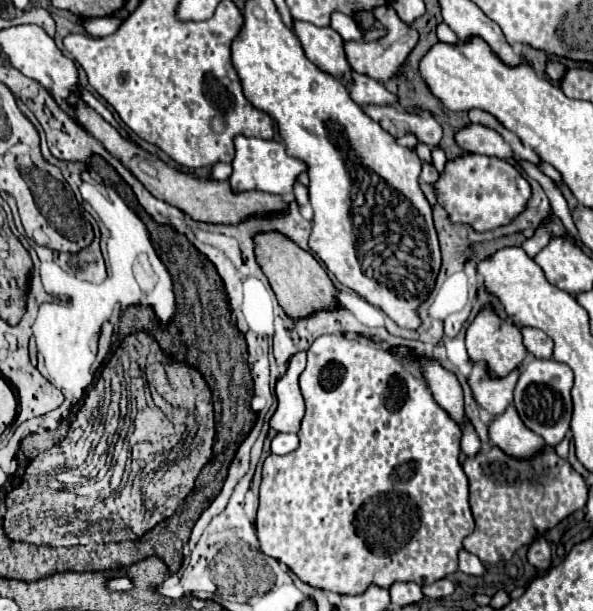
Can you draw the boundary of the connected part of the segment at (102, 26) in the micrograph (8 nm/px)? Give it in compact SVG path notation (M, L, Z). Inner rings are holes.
M105 16L105 18L85 18L83 28L87 30L87 34L103 38L103 36L113 34L119 24L121 24L121 20L119 18L111 18L111 16Z

